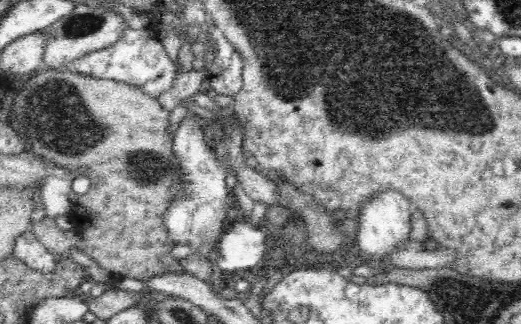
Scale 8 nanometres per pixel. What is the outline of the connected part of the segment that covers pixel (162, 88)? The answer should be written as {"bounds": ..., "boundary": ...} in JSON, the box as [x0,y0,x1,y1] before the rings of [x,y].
{"bounds":[73,16,179,99],"boundary":[[[157,16],[153,17],[155,21],[145,28],[132,30],[125,26],[125,30],[121,32],[121,36],[115,44],[75,60],[73,62],[75,70],[93,78],[131,84],[155,99],[163,92],[167,92],[172,88],[173,82],[179,74],[177,72],[179,67],[176,66],[176,62],[169,58],[161,40],[157,37],[159,23]]]}

